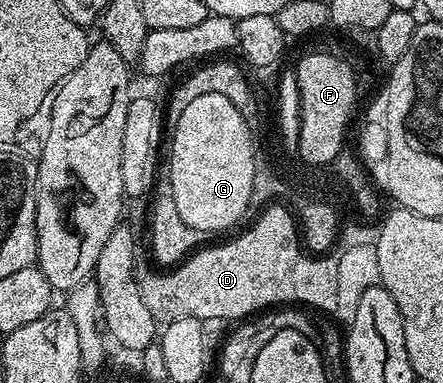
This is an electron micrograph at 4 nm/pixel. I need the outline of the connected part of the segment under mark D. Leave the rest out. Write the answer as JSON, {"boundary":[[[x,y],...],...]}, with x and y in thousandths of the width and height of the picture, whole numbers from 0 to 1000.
{"boundary":[[[603,538],[580,564],[585,572],[521,634],[501,634],[494,645],[465,640],[381,702],[348,702],[357,708],[330,708],[323,718],[318,710],[309,721],[316,775],[325,775],[325,796],[334,796],[334,817],[343,817],[350,843],[372,849],[415,828],[451,836],[506,828],[546,838],[621,796],[682,796],[673,791],[693,791],[718,812],[752,817],[758,807],[758,684],[752,674],[711,671],[686,653],[666,564],[637,540]]]}

